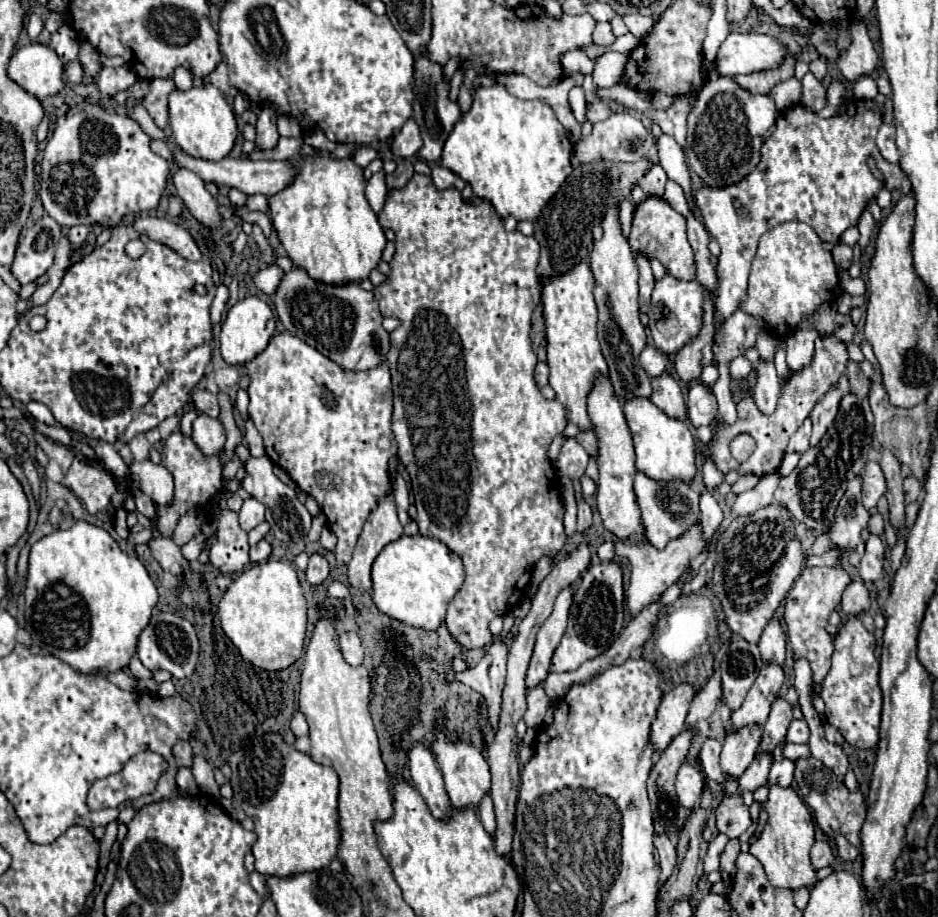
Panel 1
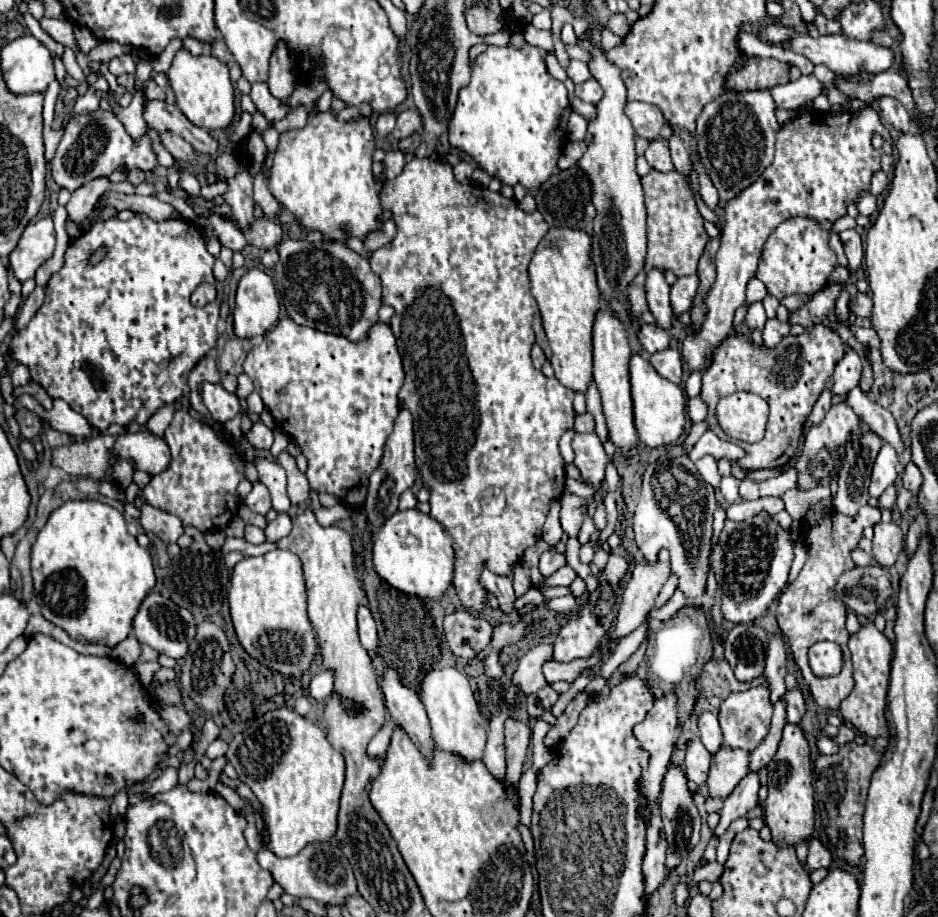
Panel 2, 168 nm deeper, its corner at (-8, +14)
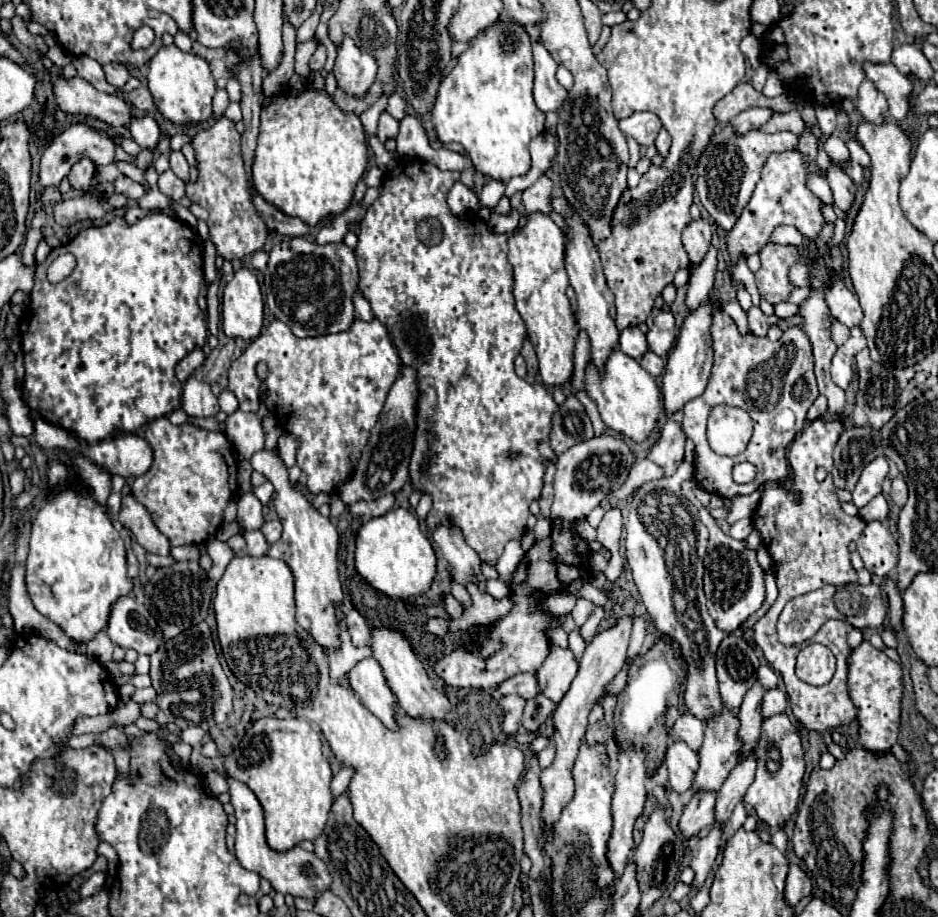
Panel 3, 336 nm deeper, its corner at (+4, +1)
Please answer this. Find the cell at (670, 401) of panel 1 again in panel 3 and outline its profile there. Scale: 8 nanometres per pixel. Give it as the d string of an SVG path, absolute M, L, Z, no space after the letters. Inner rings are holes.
M647 351L647 353L641 357L639 365L641 365L651 377L659 377L659 375L663 373L663 369L665 369L665 361L663 361L659 355L655 355L653 351Z

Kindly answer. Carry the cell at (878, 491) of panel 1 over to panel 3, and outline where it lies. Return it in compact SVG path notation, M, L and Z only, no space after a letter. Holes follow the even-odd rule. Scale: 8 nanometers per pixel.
M885 457L873 459L863 469L863 473L861 473L859 481L857 481L857 487L853 491L853 505L857 509L867 505L875 495L881 493L881 485L883 485L883 479L887 477L887 473L889 473L889 465L887 465Z

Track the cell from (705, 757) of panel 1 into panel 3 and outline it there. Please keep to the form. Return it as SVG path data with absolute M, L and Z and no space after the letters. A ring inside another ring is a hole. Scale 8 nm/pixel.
M685 713L685 715L681 715L681 717L675 721L673 733L675 733L681 741L685 741L685 743L697 753L697 751L701 749L701 745L703 745L703 727L705 727L703 721L699 721L697 717L693 717L691 713Z

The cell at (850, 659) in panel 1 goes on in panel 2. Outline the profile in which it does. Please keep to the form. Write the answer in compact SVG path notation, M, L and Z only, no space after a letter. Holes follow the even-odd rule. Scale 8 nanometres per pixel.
M867 622L861 626L857 634L849 638L849 650L853 656L855 666L855 688L853 692L843 700L839 712L845 720L849 720L859 732L871 738L889 738L889 728L885 722L885 704L887 704L887 692L889 692L889 674L891 674L891 660L893 660L893 644L889 638L875 628L873 622Z

